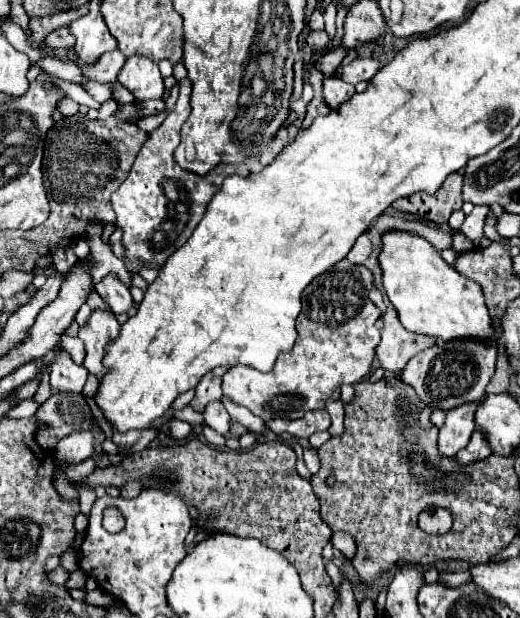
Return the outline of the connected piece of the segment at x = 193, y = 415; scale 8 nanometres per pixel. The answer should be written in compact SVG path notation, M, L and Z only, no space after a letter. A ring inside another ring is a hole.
M188 405L188 407L184 407L182 411L176 411L176 413L174 413L174 417L176 417L176 419L180 419L180 421L188 421L188 423L190 423L190 421L204 421L204 415L202 415L200 411L192 409L190 405Z

